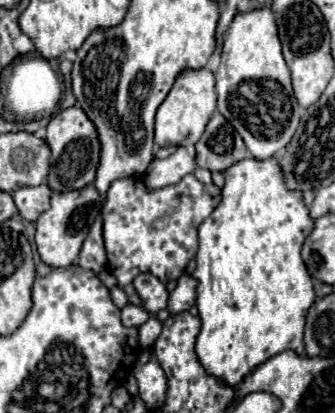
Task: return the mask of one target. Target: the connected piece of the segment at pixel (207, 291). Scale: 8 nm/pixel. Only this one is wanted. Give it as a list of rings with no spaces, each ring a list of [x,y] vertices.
[[[246,157],[242,161],[236,161],[232,167],[228,167],[224,171],[224,187],[222,187],[222,201],[220,205],[212,211],[212,215],[198,227],[198,239],[200,239],[200,247],[198,247],[198,253],[196,253],[196,267],[194,271],[190,273],[196,281],[198,281],[198,287],[196,287],[196,307],[198,307],[198,313],[200,313],[200,319],[202,319],[202,329],[200,329],[200,335],[196,339],[196,353],[200,357],[200,363],[204,365],[204,369],[214,375],[216,379],[224,381],[226,385],[230,387],[236,387],[254,367],[258,367],[260,363],[268,361],[270,357],[286,351],[286,349],[292,349],[300,355],[304,355],[304,319],[306,319],[306,313],[310,309],[310,305],[314,303],[316,295],[314,295],[314,287],[312,287],[312,277],[300,257],[300,251],[302,251],[302,243],[304,239],[310,235],[310,231],[314,229],[314,219],[308,215],[308,205],[304,203],[304,197],[300,191],[294,191],[294,189],[288,189],[286,185],[286,179],[284,179],[284,171],[278,163],[276,157],[270,157],[270,159],[264,159],[264,161],[258,161],[254,157]]]

